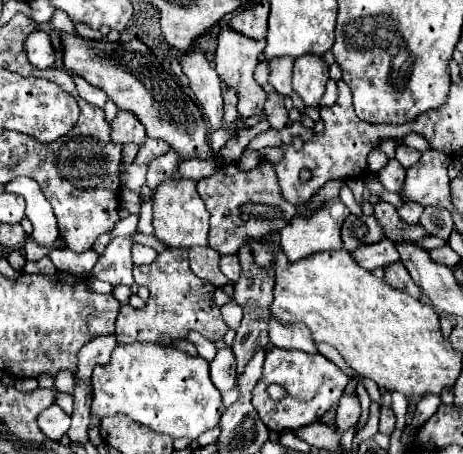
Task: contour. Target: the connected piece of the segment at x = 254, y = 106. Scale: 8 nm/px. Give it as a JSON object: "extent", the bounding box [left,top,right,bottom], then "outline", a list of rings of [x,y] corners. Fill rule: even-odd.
{"extent":[214,28,266,118],"outline":[[[222,28],[220,36],[218,36],[218,48],[214,54],[216,72],[220,76],[222,86],[236,92],[236,96],[238,96],[236,108],[238,108],[238,114],[244,118],[260,114],[264,110],[266,92],[258,84],[254,84],[254,78],[252,78],[254,64],[258,64],[258,56],[264,46],[266,46],[266,40],[246,40],[246,36],[238,36],[238,32],[230,32],[230,28]]]}

